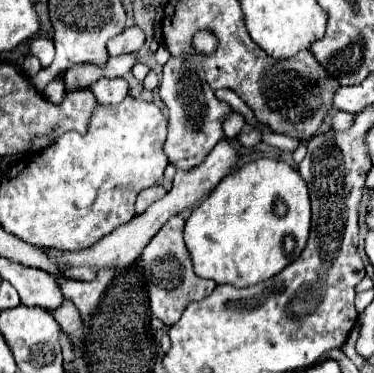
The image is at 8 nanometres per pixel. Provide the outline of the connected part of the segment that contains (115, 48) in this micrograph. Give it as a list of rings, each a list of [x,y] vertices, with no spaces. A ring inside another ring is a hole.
[[[128,27],[120,35],[116,35],[116,37],[110,39],[108,45],[106,45],[106,49],[108,49],[110,57],[114,57],[114,55],[126,55],[126,53],[138,51],[144,45],[144,41],[146,41],[146,35],[144,35],[142,29]]]

